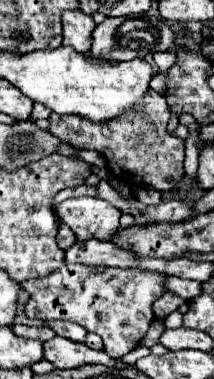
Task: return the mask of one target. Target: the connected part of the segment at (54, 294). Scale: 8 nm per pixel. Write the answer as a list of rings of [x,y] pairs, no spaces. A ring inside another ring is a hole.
[[[64,265],[46,277],[24,281],[24,289],[30,293],[26,315],[28,319],[40,321],[74,321],[86,331],[100,335],[104,341],[104,351],[118,359],[138,347],[144,339],[150,323],[154,321],[152,303],[166,291],[164,281],[164,273],[144,271],[138,267],[120,269],[104,265]]]

